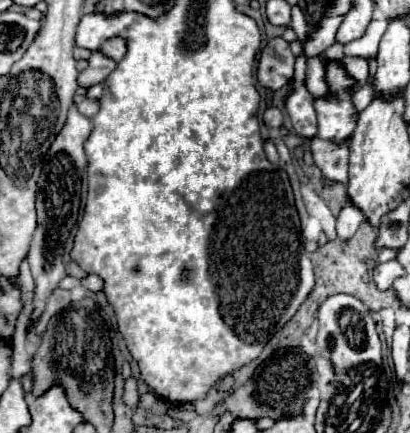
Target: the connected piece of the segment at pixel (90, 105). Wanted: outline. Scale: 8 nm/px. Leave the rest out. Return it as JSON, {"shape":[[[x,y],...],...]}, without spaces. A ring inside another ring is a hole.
{"shape":[[[85,97],[77,107],[79,107],[79,111],[83,111],[83,115],[93,117],[93,115],[99,111],[99,99],[89,99],[89,97]]]}

